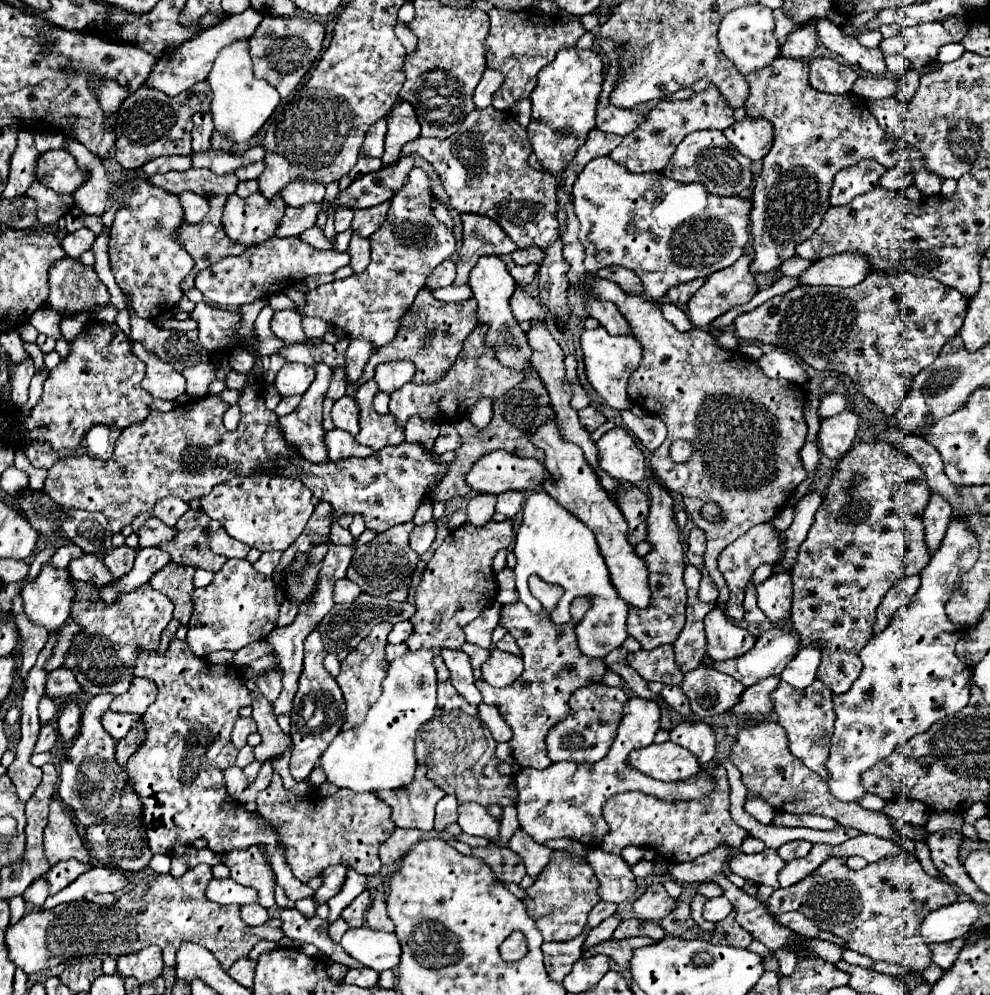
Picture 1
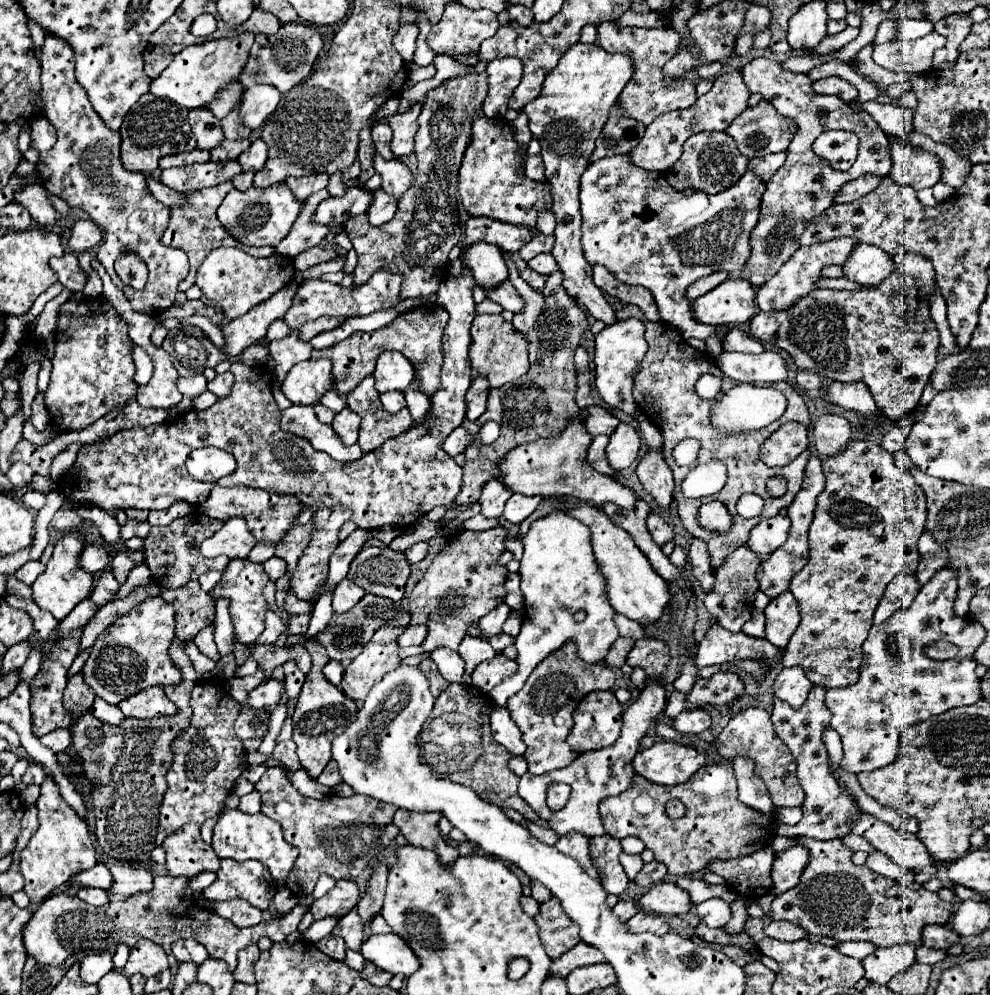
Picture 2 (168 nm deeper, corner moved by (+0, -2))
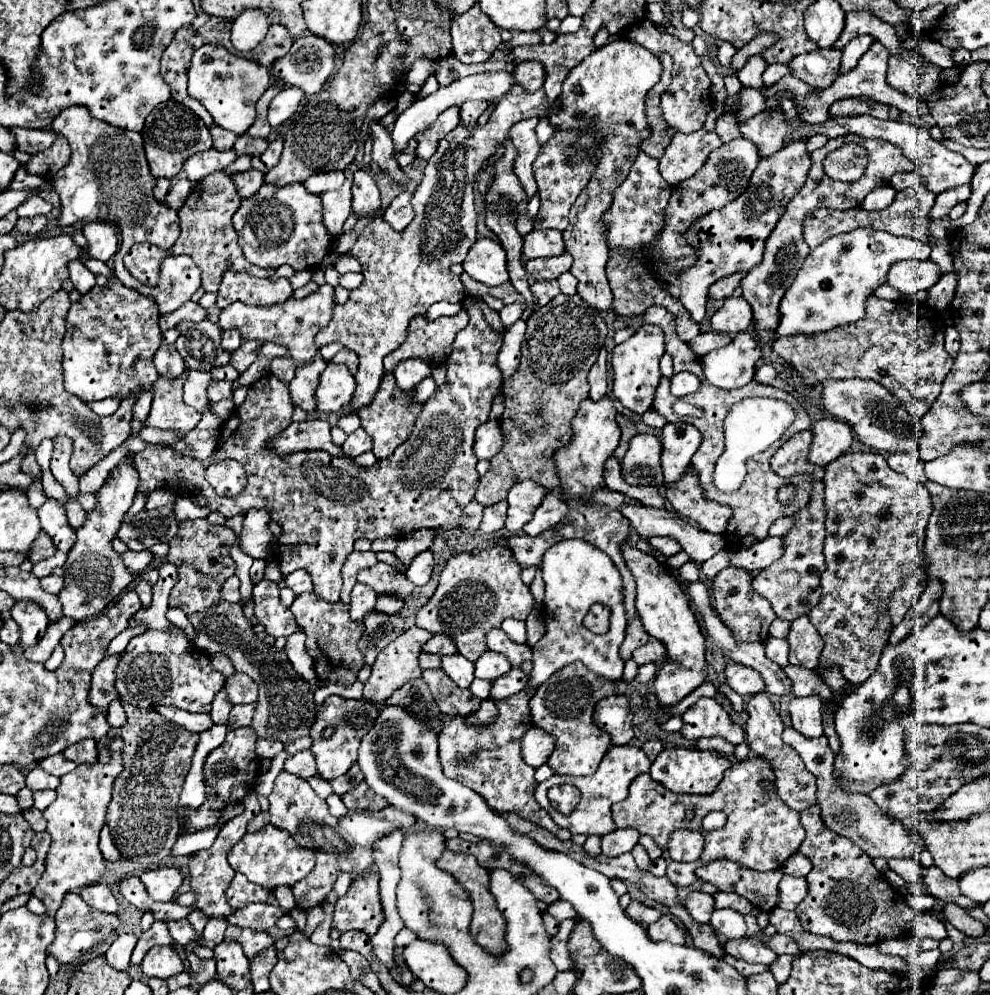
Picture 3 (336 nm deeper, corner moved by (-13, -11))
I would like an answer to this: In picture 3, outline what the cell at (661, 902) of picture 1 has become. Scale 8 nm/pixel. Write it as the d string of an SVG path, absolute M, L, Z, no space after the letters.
M701 891L689 893L689 897L685 901L685 909L691 913L691 917L697 923L709 923L711 913L715 911L713 895L707 895L707 893L701 893Z

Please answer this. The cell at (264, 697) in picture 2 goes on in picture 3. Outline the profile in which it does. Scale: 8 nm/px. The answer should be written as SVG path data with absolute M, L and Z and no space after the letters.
M249 703L249 705L235 705L235 707L231 709L231 715L229 715L227 731L233 731L233 729L239 729L239 727L251 725L253 711L255 711L255 703Z

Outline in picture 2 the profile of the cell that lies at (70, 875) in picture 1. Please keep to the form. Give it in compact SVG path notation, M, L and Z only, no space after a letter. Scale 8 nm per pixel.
M96 864L90 870L82 870L82 872L74 874L70 878L70 886L74 886L74 884L78 884L78 888L80 886L94 886L94 888L106 890L112 884L112 876L110 876L110 870L104 864Z

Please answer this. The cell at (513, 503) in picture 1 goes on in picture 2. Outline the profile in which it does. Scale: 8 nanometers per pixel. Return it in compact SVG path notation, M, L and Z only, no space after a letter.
M512 494L504 506L504 518L512 524L520 524L524 518L528 518L538 504L542 502L540 496L524 496L524 494Z

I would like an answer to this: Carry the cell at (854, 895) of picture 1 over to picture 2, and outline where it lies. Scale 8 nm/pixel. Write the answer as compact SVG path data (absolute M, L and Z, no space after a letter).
M800 838L808 848L810 860L800 876L800 884L774 898L770 906L772 920L788 920L810 934L830 936L838 942L864 940L876 948L888 948L900 942L922 946L922 928L928 924L944 924L952 916L952 904L942 902L936 892L928 892L922 884L902 884L852 864L852 850L840 840Z

